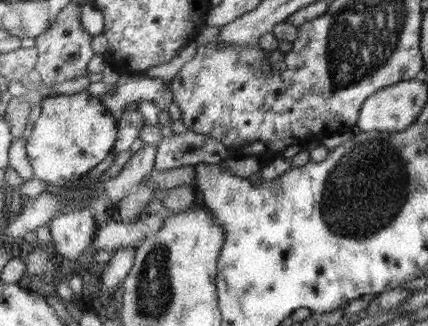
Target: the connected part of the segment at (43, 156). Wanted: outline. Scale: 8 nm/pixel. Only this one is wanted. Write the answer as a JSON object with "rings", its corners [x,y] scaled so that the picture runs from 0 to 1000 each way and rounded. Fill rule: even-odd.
{"rings":[[[210,285],[105,298],[96,316],[96,356],[82,374],[72,417],[58,439],[61,469],[79,521],[79,546],[121,567],[168,574],[180,552],[208,543],[208,531],[217,531],[227,506],[245,506],[245,494],[255,494],[255,482],[269,475],[264,451],[273,439],[278,371],[283,359],[264,359],[238,304]]]}

